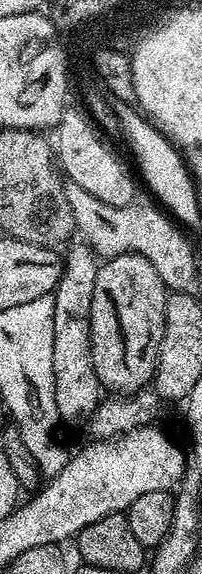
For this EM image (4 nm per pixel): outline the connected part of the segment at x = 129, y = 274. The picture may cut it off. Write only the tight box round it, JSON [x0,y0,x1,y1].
[91,254,167,396]

